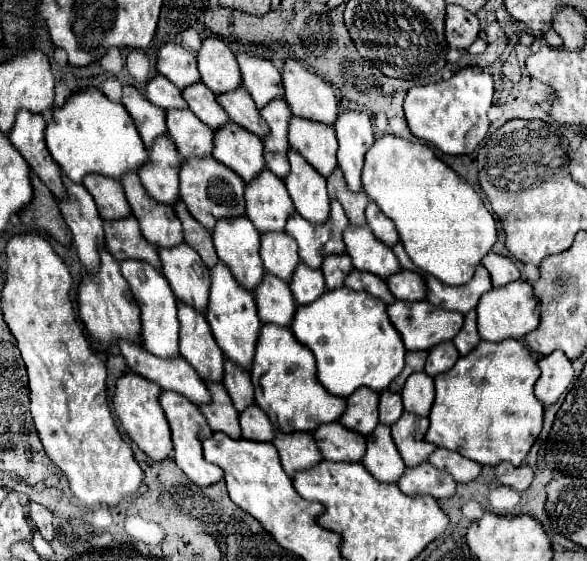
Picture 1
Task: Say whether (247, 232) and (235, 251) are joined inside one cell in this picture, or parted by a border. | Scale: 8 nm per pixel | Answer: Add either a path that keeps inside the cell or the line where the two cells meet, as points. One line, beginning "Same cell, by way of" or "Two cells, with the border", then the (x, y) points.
Same cell, by way of (246, 243)

